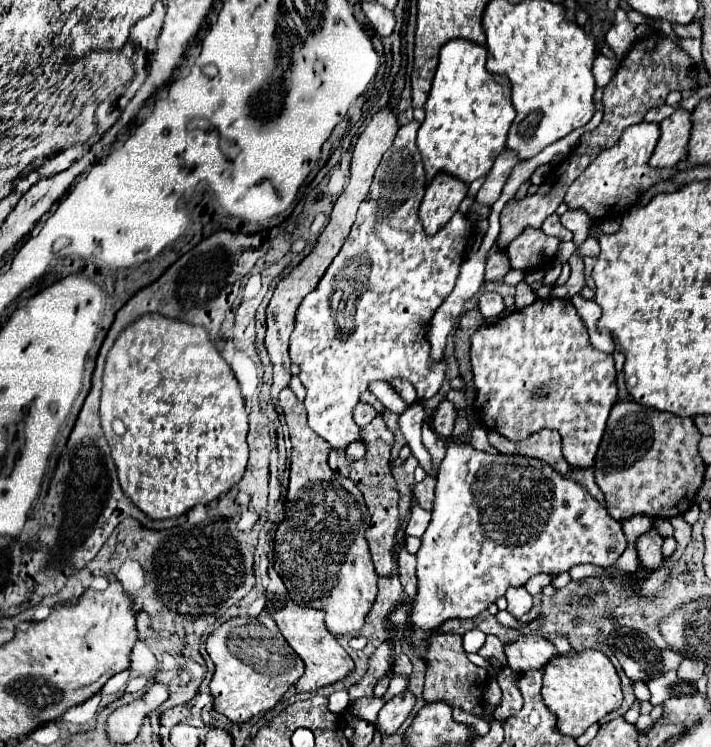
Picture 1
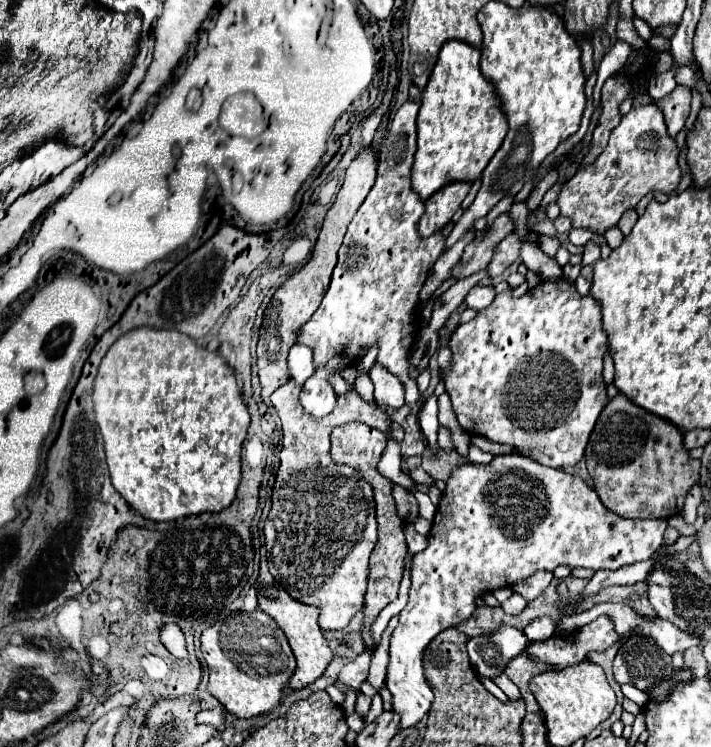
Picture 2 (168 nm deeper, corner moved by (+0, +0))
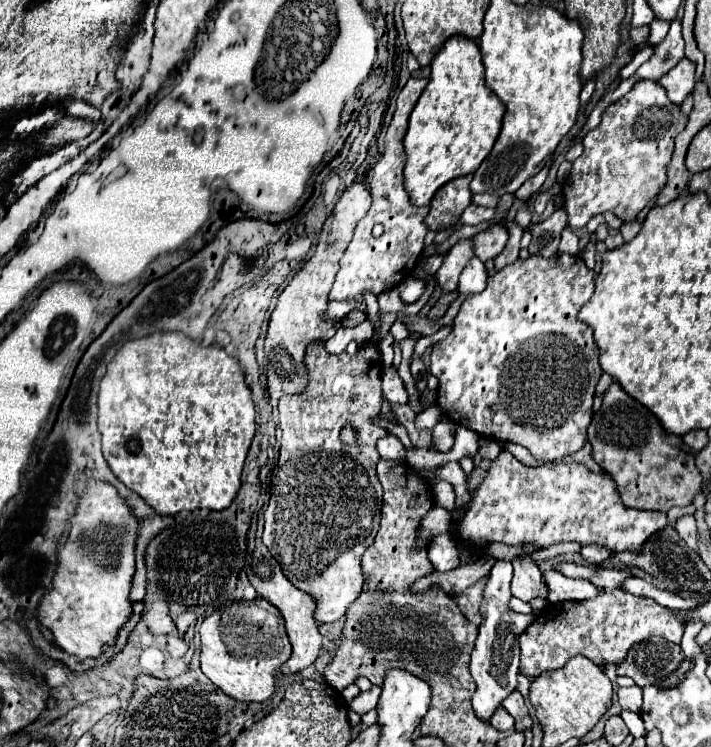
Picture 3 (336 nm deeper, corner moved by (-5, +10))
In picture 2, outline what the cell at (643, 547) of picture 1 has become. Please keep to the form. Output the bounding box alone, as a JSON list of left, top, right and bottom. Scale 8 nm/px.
[387,454,667,728]

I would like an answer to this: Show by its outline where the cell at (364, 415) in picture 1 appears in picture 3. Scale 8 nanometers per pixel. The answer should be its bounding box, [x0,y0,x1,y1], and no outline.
[262,340,388,624]

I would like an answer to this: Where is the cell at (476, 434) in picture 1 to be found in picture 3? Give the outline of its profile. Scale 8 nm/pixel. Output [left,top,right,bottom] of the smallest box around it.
[480,440,502,460]

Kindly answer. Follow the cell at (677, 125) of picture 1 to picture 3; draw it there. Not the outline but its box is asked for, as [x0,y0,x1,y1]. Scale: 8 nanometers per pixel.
[658,58,694,104]

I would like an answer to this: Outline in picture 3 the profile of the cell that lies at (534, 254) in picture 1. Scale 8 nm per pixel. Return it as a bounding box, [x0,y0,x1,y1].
[472,224,508,262]

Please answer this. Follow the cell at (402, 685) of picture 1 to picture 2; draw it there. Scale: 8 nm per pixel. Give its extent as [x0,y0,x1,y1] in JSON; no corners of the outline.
[364,694,383,725]

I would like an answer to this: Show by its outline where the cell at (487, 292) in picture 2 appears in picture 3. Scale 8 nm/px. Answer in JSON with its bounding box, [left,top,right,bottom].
[458,256,488,294]

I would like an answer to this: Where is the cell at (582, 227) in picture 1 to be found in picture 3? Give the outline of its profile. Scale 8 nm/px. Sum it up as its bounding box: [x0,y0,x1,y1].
[528,208,568,256]

